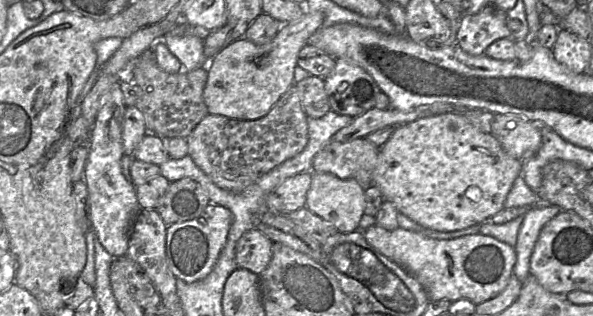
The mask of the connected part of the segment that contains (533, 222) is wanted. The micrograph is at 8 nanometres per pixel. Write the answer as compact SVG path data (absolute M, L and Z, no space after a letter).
M539 203L523 216L515 246L517 260L513 269L513 275L522 283L530 275L530 258L542 228L560 212L557 206Z

